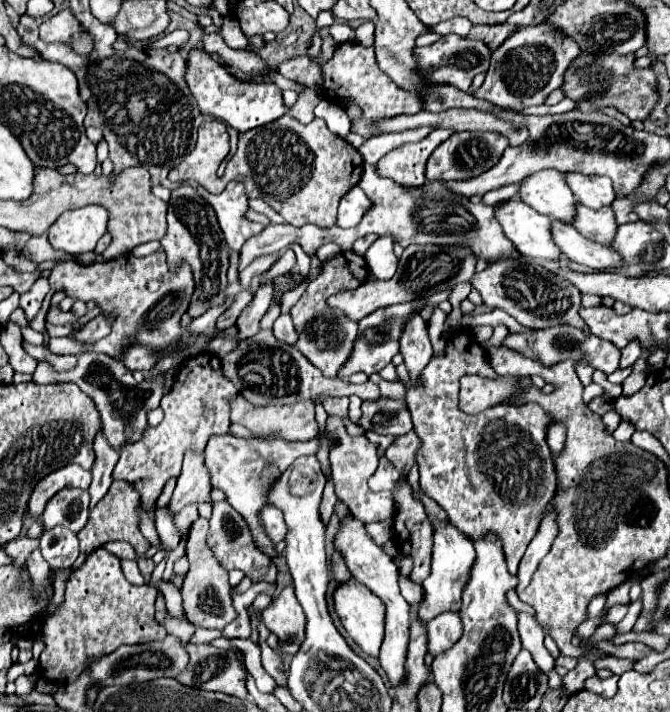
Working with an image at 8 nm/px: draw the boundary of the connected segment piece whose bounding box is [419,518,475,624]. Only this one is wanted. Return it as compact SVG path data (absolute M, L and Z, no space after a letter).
M449 518L433 524L433 564L431 564L429 578L423 580L425 598L423 598L421 608L419 608L419 618L425 624L441 612L459 610L463 586L467 584L473 562L475 562L475 548L473 548L473 542L467 534L457 530Z

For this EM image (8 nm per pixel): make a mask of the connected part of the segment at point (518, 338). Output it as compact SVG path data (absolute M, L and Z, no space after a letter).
M551 326L549 330L531 330L527 334L513 334L511 332L503 340L503 346L507 346L509 350L515 348L521 354L535 358L537 362L543 362L543 366L555 366L563 360L573 360L575 364L585 360L591 368L601 370L603 374L611 374L619 368L619 350L615 346L611 346L611 342L605 342L605 340L597 338L595 334L583 332L573 326Z

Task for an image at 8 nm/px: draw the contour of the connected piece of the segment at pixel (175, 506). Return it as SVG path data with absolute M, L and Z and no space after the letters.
M187 450L183 460L183 472L177 480L173 498L169 502L169 510L177 514L187 504L211 502L209 490L211 490L211 478L209 478L209 470L205 466L203 454Z

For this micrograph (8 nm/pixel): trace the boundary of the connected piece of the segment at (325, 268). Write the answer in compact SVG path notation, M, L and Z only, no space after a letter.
M339 252L337 258L331 258L331 262L323 262L319 274L307 284L305 294L299 298L299 302L291 308L291 318L297 332L297 348L299 352L313 364L313 366L335 366L335 368L319 368L327 378L337 378L339 370L343 368L343 362L351 356L351 346L357 338L357 322L341 318L341 314L331 314L327 306L327 298L333 294L339 294L341 290L355 290L367 280L367 262L361 254Z

